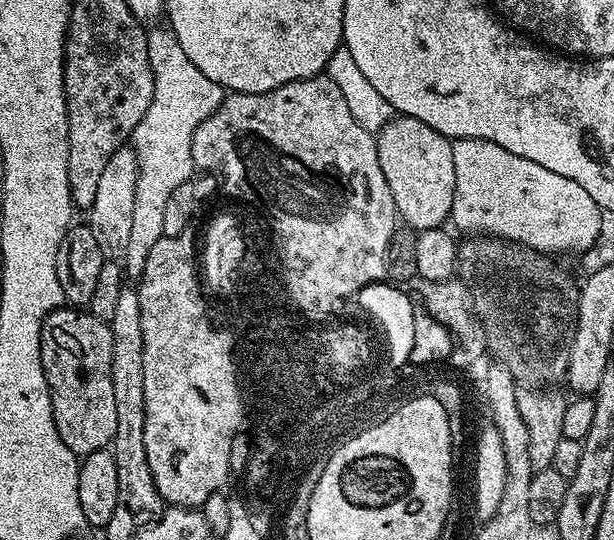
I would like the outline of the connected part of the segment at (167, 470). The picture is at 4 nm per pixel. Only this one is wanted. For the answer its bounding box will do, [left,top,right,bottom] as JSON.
[136,228,240,509]

